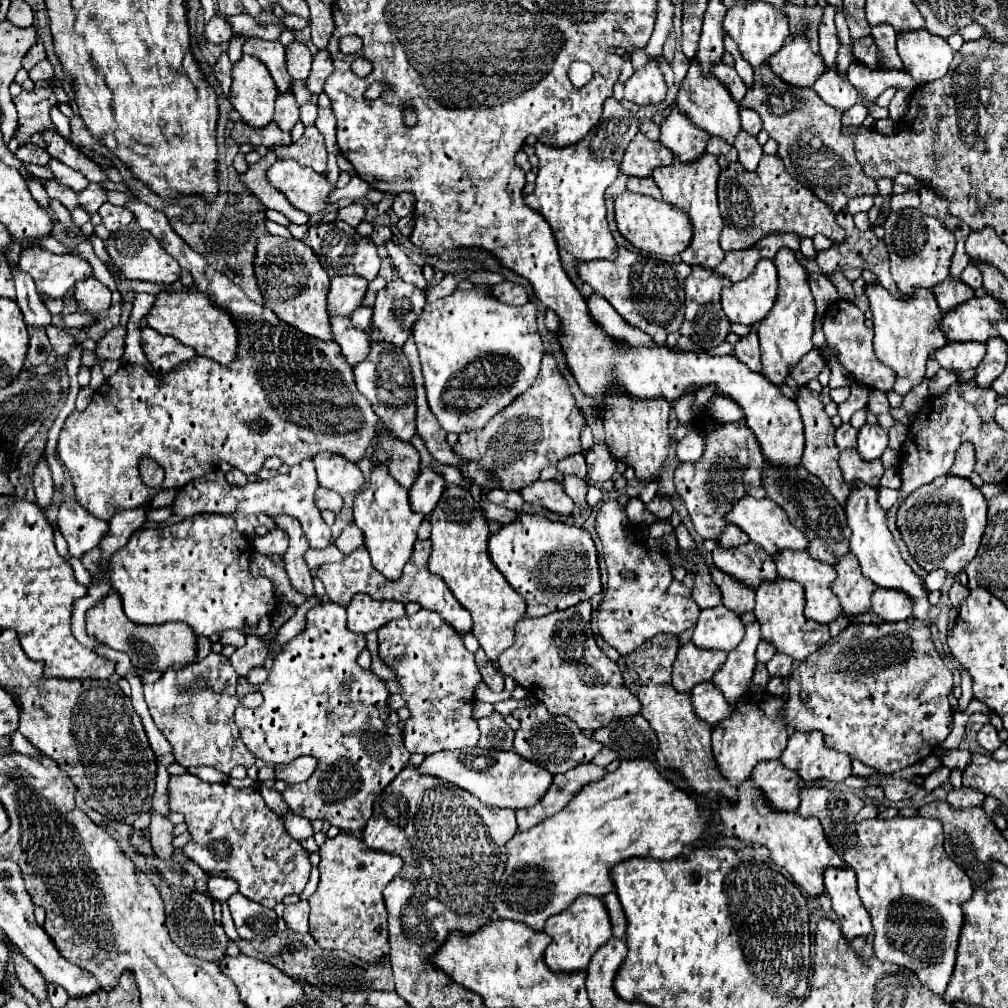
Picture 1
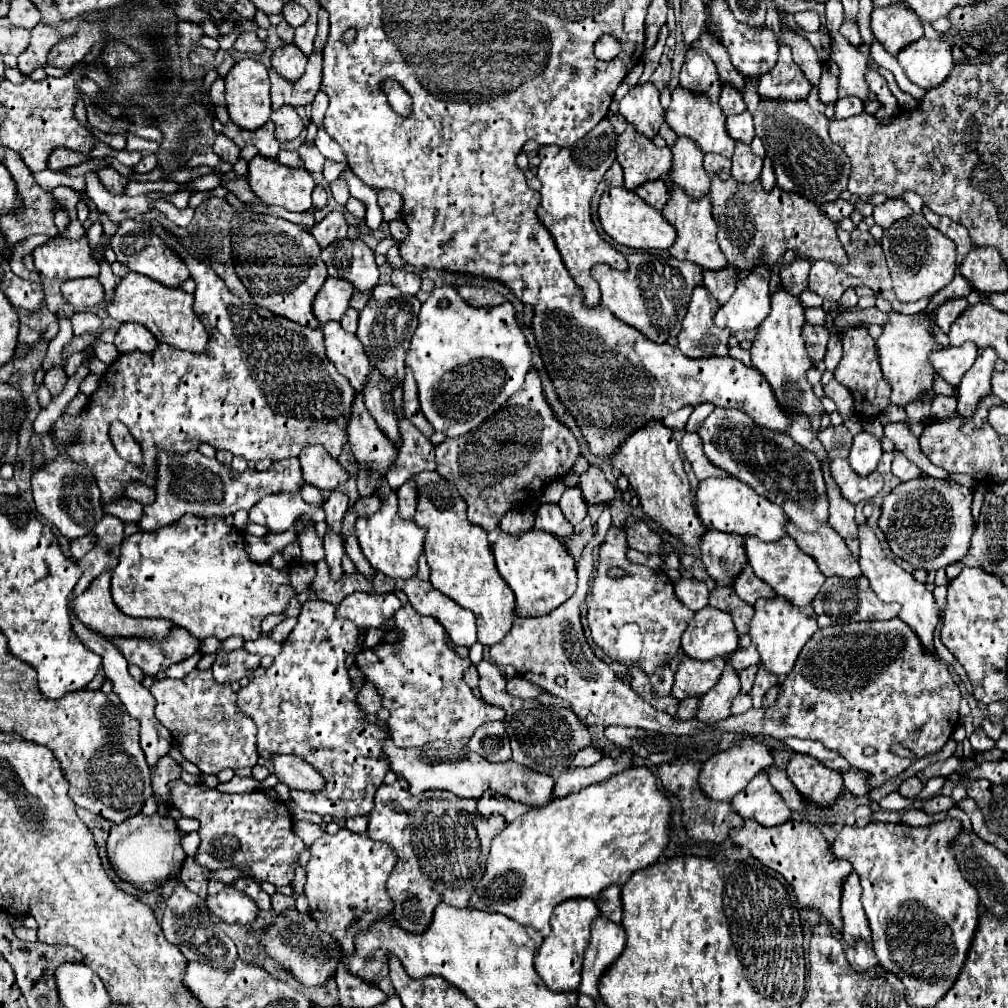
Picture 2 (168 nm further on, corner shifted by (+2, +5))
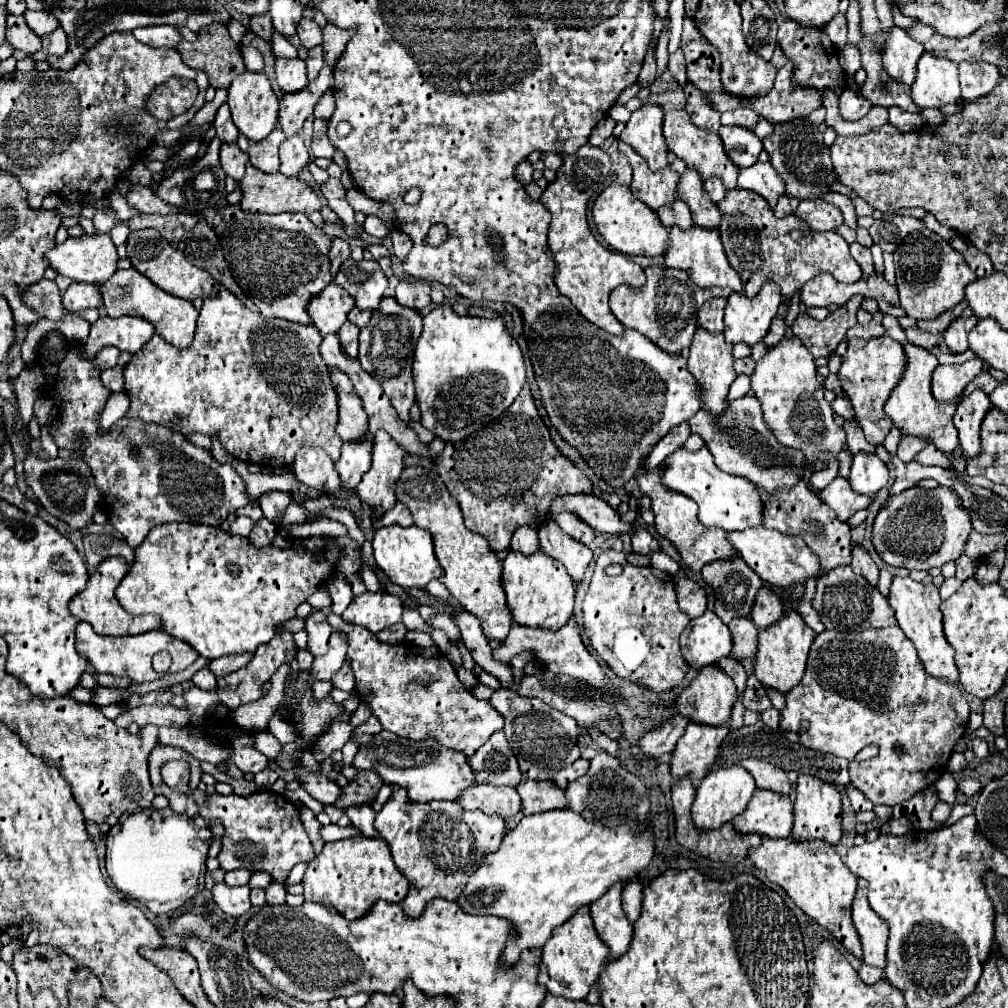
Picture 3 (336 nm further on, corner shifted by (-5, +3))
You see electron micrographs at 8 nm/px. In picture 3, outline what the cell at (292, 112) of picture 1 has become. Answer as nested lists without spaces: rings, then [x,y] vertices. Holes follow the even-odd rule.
[[[295,135],[295,139],[287,139],[281,145],[279,155],[281,155],[279,173],[283,173],[285,177],[299,177],[303,167],[309,163],[309,151],[303,145],[303,139],[297,135]]]

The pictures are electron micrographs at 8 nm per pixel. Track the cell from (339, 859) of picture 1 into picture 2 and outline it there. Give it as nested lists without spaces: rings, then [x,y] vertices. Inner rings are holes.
[[[346,827],[336,835],[324,833],[310,845],[310,853],[304,887],[310,901],[310,917],[320,931],[334,937],[342,955],[354,955],[356,935],[392,913],[394,903],[386,893],[386,879],[396,865],[396,853],[388,843],[372,841],[366,833],[358,835]]]

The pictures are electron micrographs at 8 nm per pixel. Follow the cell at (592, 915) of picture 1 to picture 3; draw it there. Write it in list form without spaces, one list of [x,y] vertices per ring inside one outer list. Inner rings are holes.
[[[581,907],[567,923],[555,927],[551,939],[541,949],[541,962],[538,983],[545,986],[551,995],[565,999],[585,999],[593,983],[599,979],[599,973],[605,969],[609,959],[609,947],[599,939],[589,907]]]

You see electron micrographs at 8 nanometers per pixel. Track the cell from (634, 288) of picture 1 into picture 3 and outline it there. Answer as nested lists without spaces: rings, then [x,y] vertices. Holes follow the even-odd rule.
[[[663,265],[647,267],[645,275],[647,283],[639,291],[631,291],[629,287],[617,287],[611,293],[609,305],[613,315],[619,319],[619,323],[623,323],[625,329],[639,331],[669,355],[679,355],[685,347],[691,345],[691,339],[695,335],[695,315],[707,299],[729,297],[734,293],[728,287],[711,287],[707,291],[701,291],[701,287],[695,287],[691,283],[691,277],[685,271],[667,269]]]

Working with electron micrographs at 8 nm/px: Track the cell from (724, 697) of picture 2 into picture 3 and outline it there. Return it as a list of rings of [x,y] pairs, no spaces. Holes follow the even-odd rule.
[[[689,723],[673,751],[671,759],[673,779],[689,777],[697,785],[715,767],[719,747],[727,733],[729,723],[727,727],[699,727],[697,723]]]

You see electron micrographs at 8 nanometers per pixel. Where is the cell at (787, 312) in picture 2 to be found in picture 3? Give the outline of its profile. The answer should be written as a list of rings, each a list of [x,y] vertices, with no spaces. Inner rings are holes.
[[[797,337],[781,339],[769,353],[757,361],[755,371],[751,375],[751,393],[759,399],[763,419],[771,433],[783,447],[799,449],[805,455],[803,463],[803,479],[817,471],[815,461],[829,465],[831,459],[837,459],[839,451],[845,447],[845,431],[835,425],[833,409],[823,399],[823,387],[815,377],[815,359],[813,355],[799,343]]]

